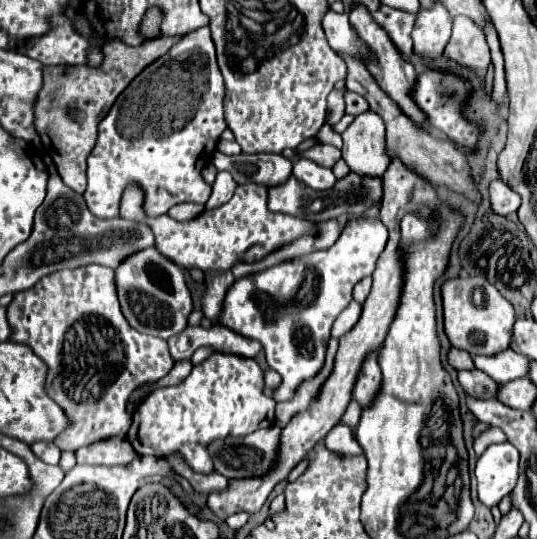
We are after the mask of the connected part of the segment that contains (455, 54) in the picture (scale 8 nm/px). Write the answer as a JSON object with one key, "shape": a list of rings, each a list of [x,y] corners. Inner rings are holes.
{"shape":[[[465,16],[453,20],[453,34],[445,46],[443,56],[463,68],[473,70],[479,78],[485,78],[487,66],[491,64],[489,46],[483,32],[471,20],[465,20]]]}

